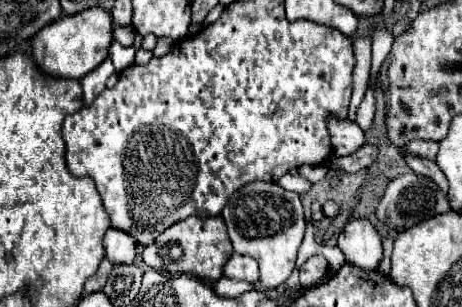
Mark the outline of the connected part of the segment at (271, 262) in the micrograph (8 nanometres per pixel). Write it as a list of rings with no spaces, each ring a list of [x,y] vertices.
[[[247,183],[229,197],[221,217],[227,225],[233,249],[241,255],[253,257],[259,263],[261,285],[265,289],[279,287],[295,267],[297,249],[305,233],[303,207],[299,195],[281,189],[277,183]]]

